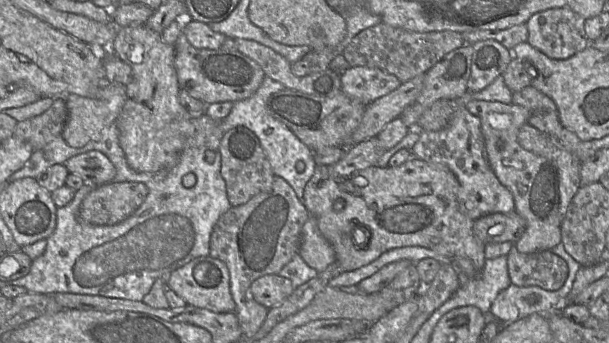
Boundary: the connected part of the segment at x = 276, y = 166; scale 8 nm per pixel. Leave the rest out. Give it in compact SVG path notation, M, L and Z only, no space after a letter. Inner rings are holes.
M266 76L259 88L250 97L233 102L228 116L220 121L220 127L224 133L237 126L245 126L253 131L260 141L273 173L287 181L297 197L303 202L305 186L315 172L316 163L312 157L313 150L266 110L268 98L284 88L282 83Z

